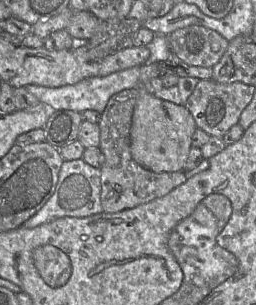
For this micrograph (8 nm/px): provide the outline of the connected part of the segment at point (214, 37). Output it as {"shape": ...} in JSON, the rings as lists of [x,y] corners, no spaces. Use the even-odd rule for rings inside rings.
{"shape":[[[200,25],[177,29],[167,36],[174,56],[190,66],[212,68],[227,50],[227,41],[218,32]]]}

